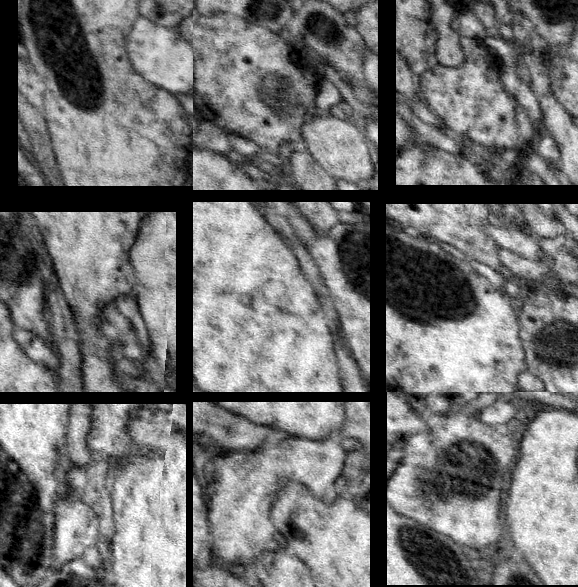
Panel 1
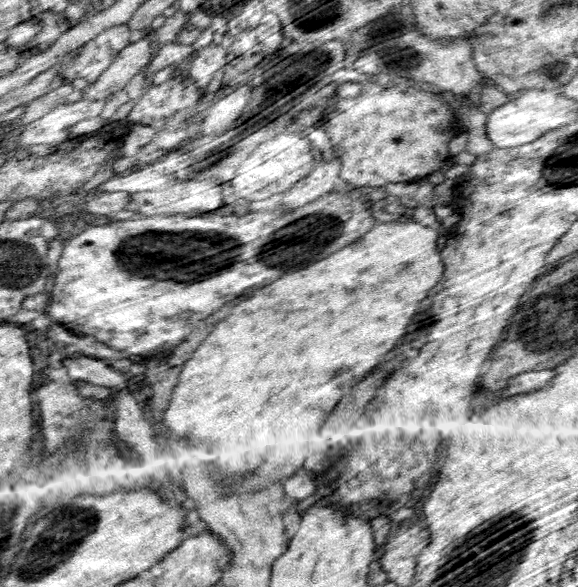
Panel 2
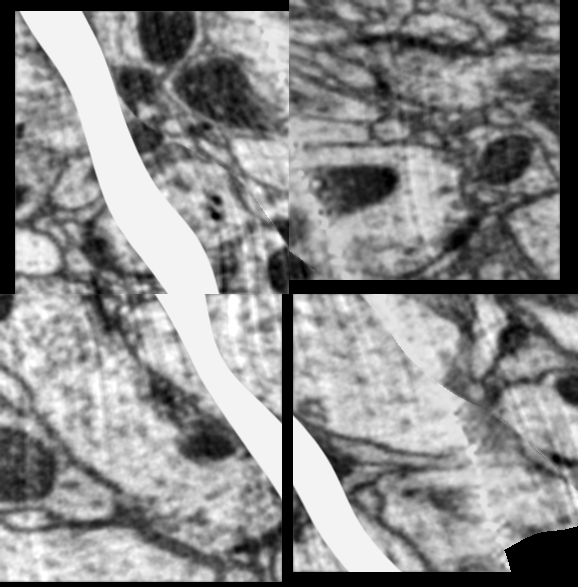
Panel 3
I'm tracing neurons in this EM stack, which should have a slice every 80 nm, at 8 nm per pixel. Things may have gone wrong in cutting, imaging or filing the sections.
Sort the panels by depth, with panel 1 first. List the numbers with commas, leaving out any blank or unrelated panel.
1, 2, 3

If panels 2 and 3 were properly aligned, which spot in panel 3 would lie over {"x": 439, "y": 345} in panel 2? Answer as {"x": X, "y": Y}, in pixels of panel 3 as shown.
{"x": 149, "y": 434}

